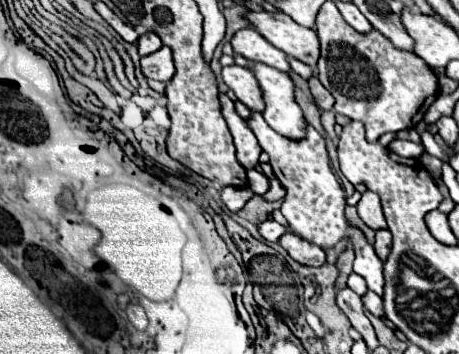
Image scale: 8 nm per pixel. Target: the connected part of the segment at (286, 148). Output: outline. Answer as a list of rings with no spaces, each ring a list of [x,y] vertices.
[[[253,112],[253,118],[247,120],[247,124],[255,132],[261,148],[269,154],[271,168],[273,168],[275,176],[279,178],[279,182],[287,190],[281,212],[287,218],[289,226],[285,228],[277,222],[259,224],[259,232],[263,234],[263,238],[267,242],[277,242],[285,230],[291,230],[299,238],[303,236],[307,242],[313,242],[313,244],[325,248],[325,246],[337,244],[341,238],[347,236],[355,246],[353,272],[359,274],[367,282],[369,290],[383,296],[383,286],[385,286],[383,262],[379,262],[373,246],[367,244],[365,236],[357,228],[349,226],[349,222],[345,218],[345,194],[343,194],[343,190],[341,190],[341,186],[339,186],[331,166],[329,166],[325,140],[319,136],[319,132],[315,132],[315,128],[307,126],[307,138],[303,142],[291,142],[289,138],[283,138],[281,134],[271,130],[271,126],[267,126],[267,122],[263,120],[263,114],[259,114],[259,112]]]

